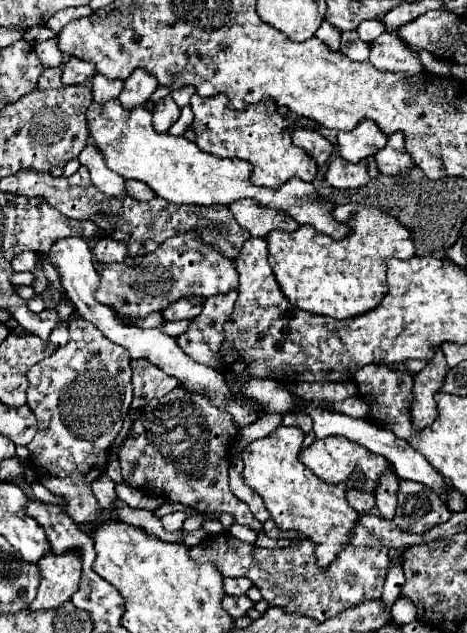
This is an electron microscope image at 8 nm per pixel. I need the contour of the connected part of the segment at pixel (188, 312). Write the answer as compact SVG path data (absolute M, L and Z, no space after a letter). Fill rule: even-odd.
M180 299L176 303L172 303L172 307L166 307L162 311L166 321L180 321L180 319L194 319L196 315L200 315L204 307L204 299Z

